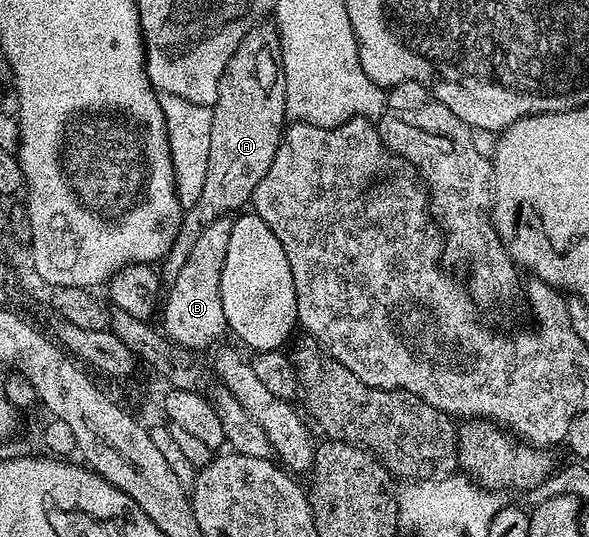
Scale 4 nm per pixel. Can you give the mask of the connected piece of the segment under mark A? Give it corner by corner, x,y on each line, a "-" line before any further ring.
275,24
253,25
252,30
242,39
242,43
238,43
238,51
234,51
230,63
226,63
226,71
218,87
218,99
210,108
212,126
210,127
210,155
206,167
206,183
195,205
183,214
176,242
162,259
162,266
164,265
162,277
168,283
178,279
178,271
182,271
186,259
190,259
190,251
194,251
194,243
198,243
198,235
206,226
214,223
214,219
243,210
251,202
258,183
262,183
262,175
266,175
266,171
270,171
270,163
274,163
274,155
278,151
286,128
285,113
287,111
286,75
283,73
280,37

